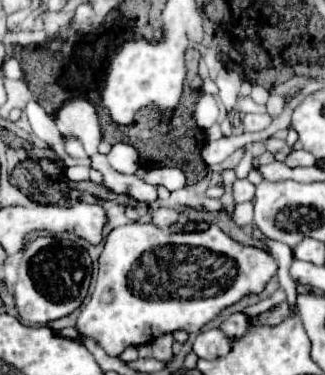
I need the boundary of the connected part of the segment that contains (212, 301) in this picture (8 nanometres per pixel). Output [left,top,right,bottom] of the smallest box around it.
[78,222,278,356]

